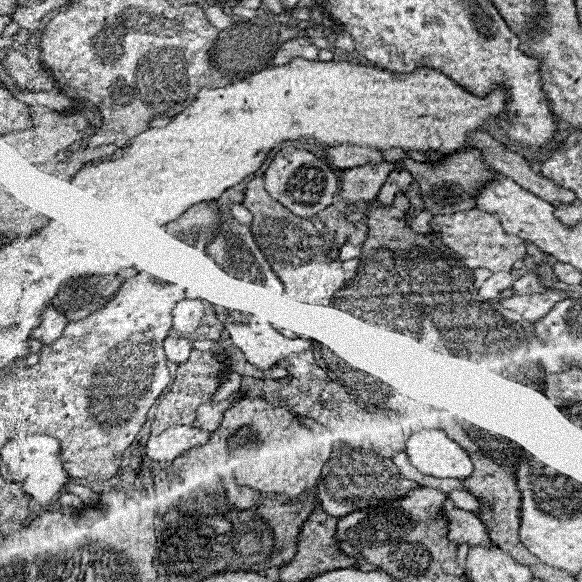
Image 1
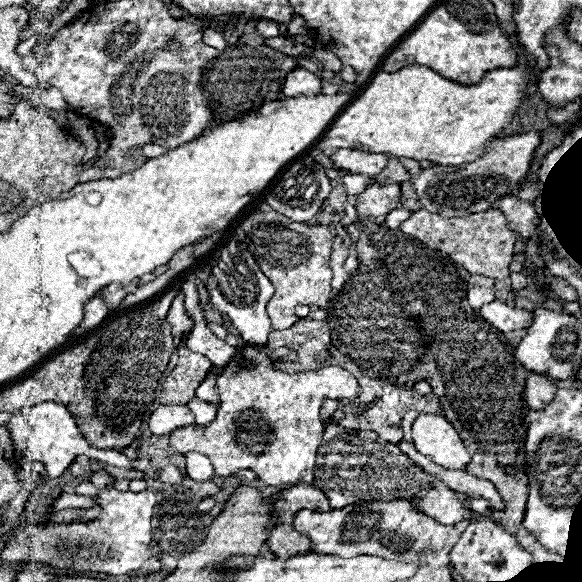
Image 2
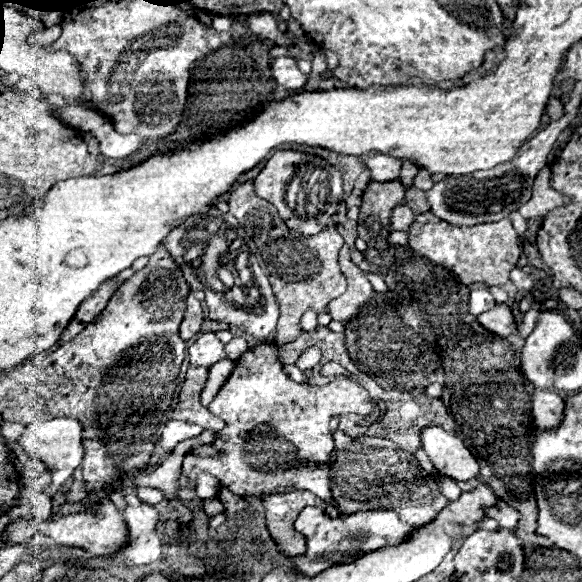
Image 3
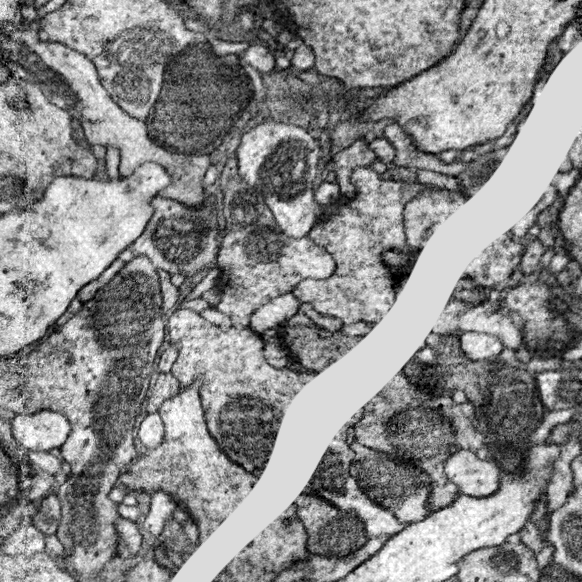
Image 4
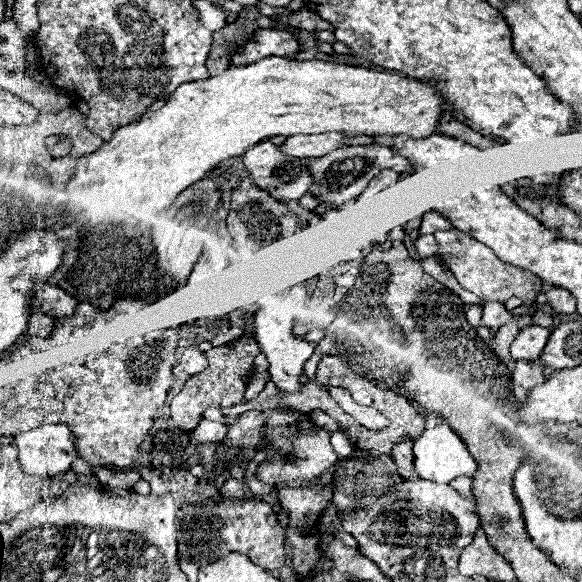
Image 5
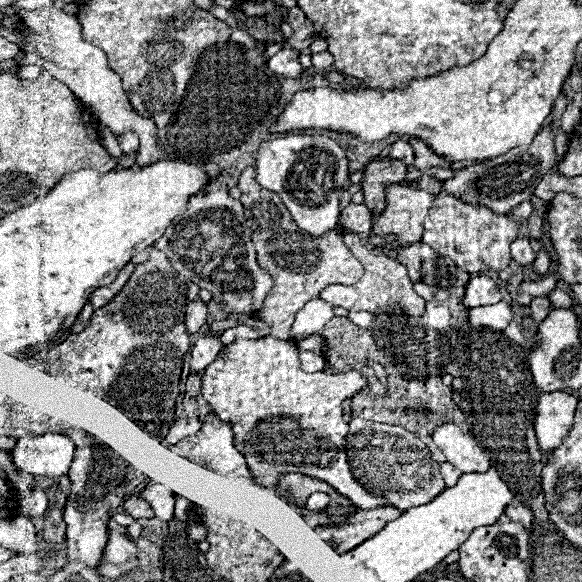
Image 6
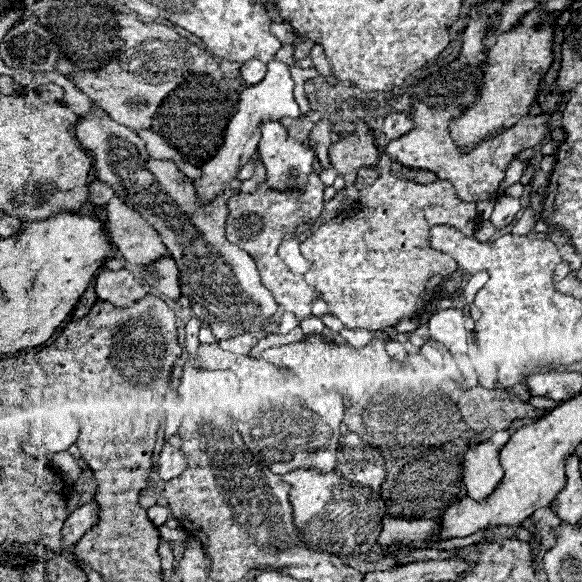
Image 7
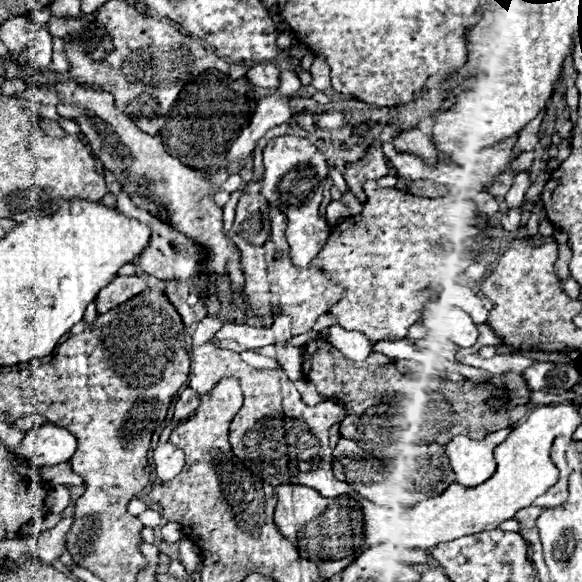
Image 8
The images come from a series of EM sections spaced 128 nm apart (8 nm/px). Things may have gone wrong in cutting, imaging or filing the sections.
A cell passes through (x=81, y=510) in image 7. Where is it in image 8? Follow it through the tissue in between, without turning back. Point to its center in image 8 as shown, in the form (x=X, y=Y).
(x=46, y=547)

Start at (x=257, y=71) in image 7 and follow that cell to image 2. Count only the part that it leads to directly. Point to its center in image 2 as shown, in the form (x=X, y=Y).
(x=302, y=81)

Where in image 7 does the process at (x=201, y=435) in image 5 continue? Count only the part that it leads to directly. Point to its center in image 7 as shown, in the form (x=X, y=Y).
(x=172, y=463)

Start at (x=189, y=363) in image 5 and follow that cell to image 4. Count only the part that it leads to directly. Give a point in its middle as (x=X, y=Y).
(x=171, y=295)

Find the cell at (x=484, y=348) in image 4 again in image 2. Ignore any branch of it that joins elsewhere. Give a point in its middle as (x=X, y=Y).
(x=506, y=319)

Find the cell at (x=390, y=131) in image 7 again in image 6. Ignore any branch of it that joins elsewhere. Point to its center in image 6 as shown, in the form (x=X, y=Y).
(x=425, y=157)

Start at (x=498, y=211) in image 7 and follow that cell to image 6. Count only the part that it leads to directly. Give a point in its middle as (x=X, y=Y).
(x=524, y=255)

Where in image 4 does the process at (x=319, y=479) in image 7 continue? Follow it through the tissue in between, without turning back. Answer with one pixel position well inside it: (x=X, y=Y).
(x=332, y=533)

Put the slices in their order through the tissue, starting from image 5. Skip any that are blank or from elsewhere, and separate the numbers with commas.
5, 1, 2, 3, 6, 4, 8, 7

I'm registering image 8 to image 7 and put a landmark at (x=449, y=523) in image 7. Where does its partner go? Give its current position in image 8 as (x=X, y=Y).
(x=444, y=518)

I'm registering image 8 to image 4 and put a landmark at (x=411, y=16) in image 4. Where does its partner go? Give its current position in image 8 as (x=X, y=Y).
(x=428, y=36)

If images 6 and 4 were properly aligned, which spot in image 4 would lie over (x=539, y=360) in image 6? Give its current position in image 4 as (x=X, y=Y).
(x=546, y=375)

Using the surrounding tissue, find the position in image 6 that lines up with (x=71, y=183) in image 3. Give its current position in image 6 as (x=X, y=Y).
(x=77, y=175)

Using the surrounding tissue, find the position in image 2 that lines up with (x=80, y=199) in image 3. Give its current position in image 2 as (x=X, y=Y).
(x=84, y=204)

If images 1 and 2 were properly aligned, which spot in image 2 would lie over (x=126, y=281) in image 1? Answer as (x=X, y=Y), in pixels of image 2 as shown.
(x=149, y=276)

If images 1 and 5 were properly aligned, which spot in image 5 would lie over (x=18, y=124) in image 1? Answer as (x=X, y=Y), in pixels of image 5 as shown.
(x=5, y=112)

